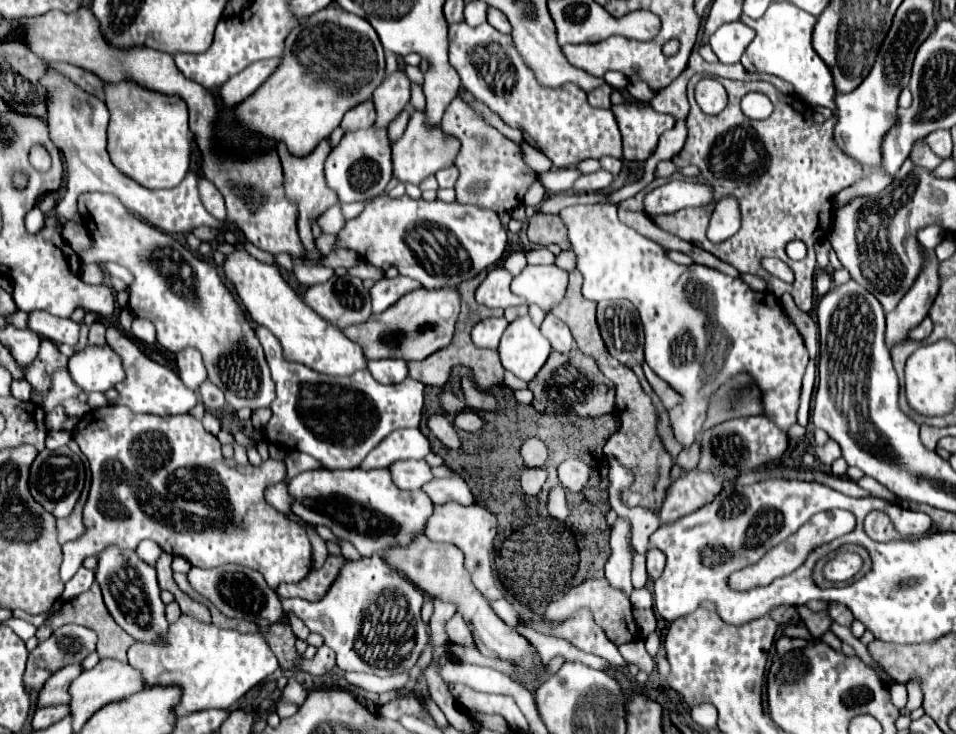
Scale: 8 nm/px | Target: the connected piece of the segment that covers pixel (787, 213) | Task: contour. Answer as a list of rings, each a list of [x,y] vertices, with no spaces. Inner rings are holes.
[[[696,74],[688,82],[688,102],[690,102],[690,114],[686,118],[688,138],[680,154],[674,156],[674,164],[698,166],[702,170],[700,180],[712,186],[716,200],[720,200],[726,194],[734,196],[742,206],[742,228],[730,240],[712,244],[706,238],[706,228],[710,222],[710,204],[680,210],[666,218],[656,218],[654,222],[662,230],[676,234],[682,240],[712,252],[716,258],[724,262],[730,262],[740,274],[754,274],[754,276],[764,278],[768,286],[766,290],[774,294],[776,298],[782,292],[790,292],[796,306],[804,312],[810,312],[814,306],[814,273],[816,270],[814,242],[830,234],[833,210],[830,198],[834,198],[840,190],[856,184],[864,176],[864,170],[858,162],[854,162],[838,146],[834,138],[834,126],[838,122],[836,116],[820,124],[822,130],[818,132],[814,130],[814,124],[818,122],[814,122],[812,106],[808,106],[800,98],[784,96],[768,82],[734,82],[734,80],[724,80],[724,78],[718,78],[718,80],[724,84],[728,92],[728,106],[718,116],[706,116],[694,100],[694,86],[702,78],[704,74]],[[750,90],[766,92],[766,96],[772,100],[774,112],[770,118],[750,120],[744,116],[740,108],[740,100]],[[790,116],[802,116],[802,118],[796,124],[792,124]],[[770,134],[780,134],[778,142]],[[820,214],[828,216],[828,224],[824,226],[824,230],[820,226],[824,224],[820,222]],[[790,240],[804,240],[804,244],[808,246],[806,260],[794,262],[786,256],[786,244]],[[764,256],[782,258],[794,270],[794,276],[796,276],[794,284],[788,286],[782,280],[770,276],[766,270],[762,270],[760,260]]]

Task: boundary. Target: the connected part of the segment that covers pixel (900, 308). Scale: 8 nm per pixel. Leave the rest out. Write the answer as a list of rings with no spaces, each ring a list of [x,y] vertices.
[[[926,250],[924,266],[918,278],[914,280],[912,288],[904,294],[900,304],[892,312],[886,314],[886,344],[888,346],[906,340],[908,330],[918,326],[926,318],[940,290],[940,270],[938,268],[940,268],[940,262],[936,254],[932,250]]]

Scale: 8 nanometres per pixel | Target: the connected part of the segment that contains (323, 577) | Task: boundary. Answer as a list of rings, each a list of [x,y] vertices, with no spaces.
[[[328,556],[320,570],[312,570],[298,584],[280,584],[276,592],[278,592],[280,598],[298,596],[298,598],[304,598],[304,600],[320,600],[320,598],[326,596],[326,590],[330,590],[330,586],[338,578],[344,564],[346,564],[344,556]]]

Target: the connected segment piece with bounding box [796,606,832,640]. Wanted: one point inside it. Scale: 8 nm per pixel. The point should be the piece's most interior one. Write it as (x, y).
(818, 623)

